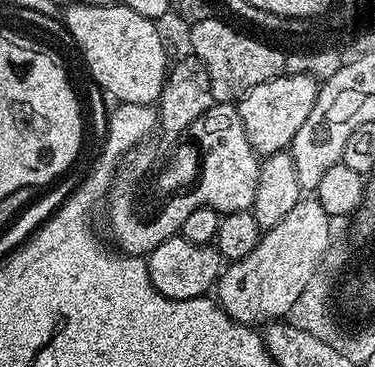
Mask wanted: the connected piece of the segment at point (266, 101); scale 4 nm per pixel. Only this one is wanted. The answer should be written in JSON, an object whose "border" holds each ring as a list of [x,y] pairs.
{"border":[[[283,74],[268,82],[260,82],[260,86],[252,86],[237,101],[240,122],[244,122],[244,134],[248,134],[248,142],[259,157],[265,158],[289,149],[292,138],[296,138],[296,130],[304,126],[304,118],[312,111],[318,97],[319,81],[304,74]]]}

